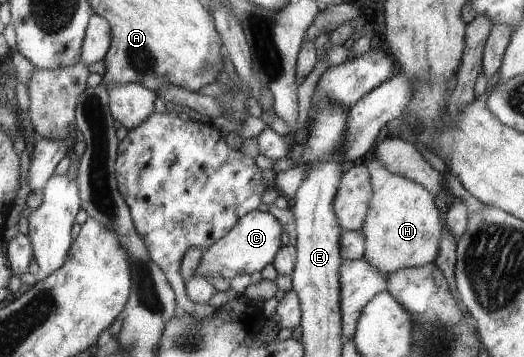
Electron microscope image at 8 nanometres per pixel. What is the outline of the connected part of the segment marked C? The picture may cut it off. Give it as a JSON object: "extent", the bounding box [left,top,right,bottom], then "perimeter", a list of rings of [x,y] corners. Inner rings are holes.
{"extent":[194,209,282,281],"perimeter":[[[257,209],[249,212],[234,225],[234,228],[225,237],[214,242],[210,248],[203,250],[194,276],[206,276],[211,281],[218,276],[232,280],[240,274],[251,275],[261,272],[265,266],[272,264],[278,250],[281,250],[280,236],[282,236],[282,226],[271,213],[260,212]]]}

